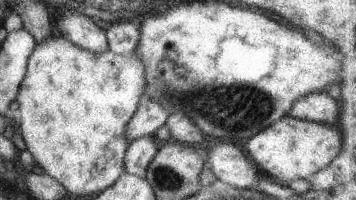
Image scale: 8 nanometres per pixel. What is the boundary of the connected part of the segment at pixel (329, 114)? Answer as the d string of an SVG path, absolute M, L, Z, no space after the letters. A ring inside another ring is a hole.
M317 91L305 93L294 100L286 112L291 118L317 121L336 126L339 102L333 93Z

